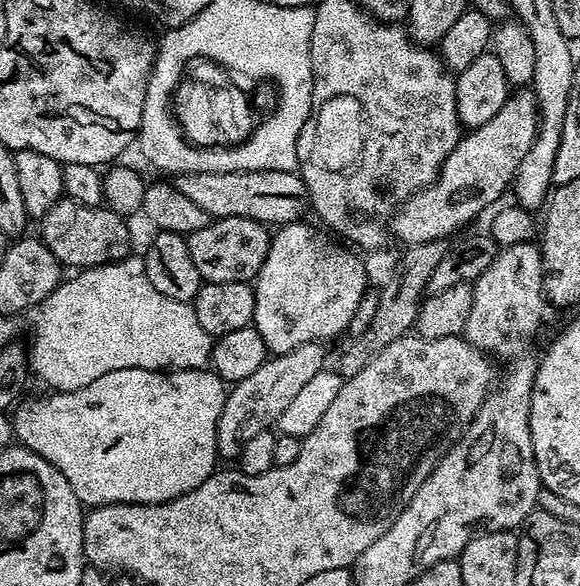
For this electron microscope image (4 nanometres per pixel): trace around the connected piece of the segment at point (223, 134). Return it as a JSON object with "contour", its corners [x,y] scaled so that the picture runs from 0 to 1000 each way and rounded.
{"contour":[[[353,99],[336,102],[322,114],[317,135],[302,150],[297,167],[290,167],[283,195],[293,200],[293,208],[309,222],[316,246],[333,253],[334,259],[405,253],[438,227],[438,184],[429,167],[417,159],[416,147],[403,143],[402,133],[390,121],[384,111]]]}

